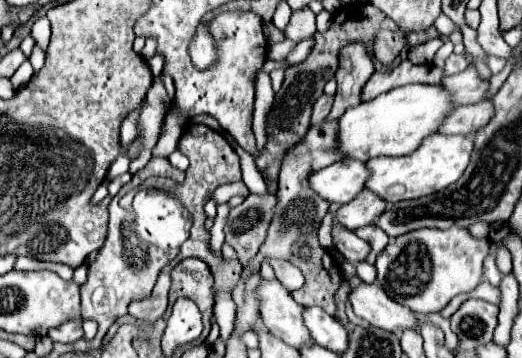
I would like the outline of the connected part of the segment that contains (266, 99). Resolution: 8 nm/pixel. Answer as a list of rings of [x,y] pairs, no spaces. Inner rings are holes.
[[[260,70],[256,80],[256,108],[254,108],[254,136],[256,146],[264,146],[264,114],[268,114],[268,106],[272,106],[274,90],[270,76]]]

